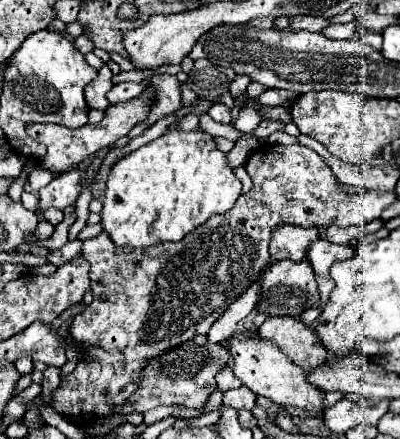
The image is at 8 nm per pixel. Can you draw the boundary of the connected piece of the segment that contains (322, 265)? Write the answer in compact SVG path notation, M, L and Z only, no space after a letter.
M317 239L317 241L311 243L311 247L307 251L307 259L313 265L315 281L317 281L319 291L321 291L319 307L323 307L325 299L329 297L329 293L333 289L333 279L329 275L329 267L335 261L343 261L343 259L353 257L353 253L355 253L353 247L349 247L349 245L335 245L335 243L327 241L327 239Z

